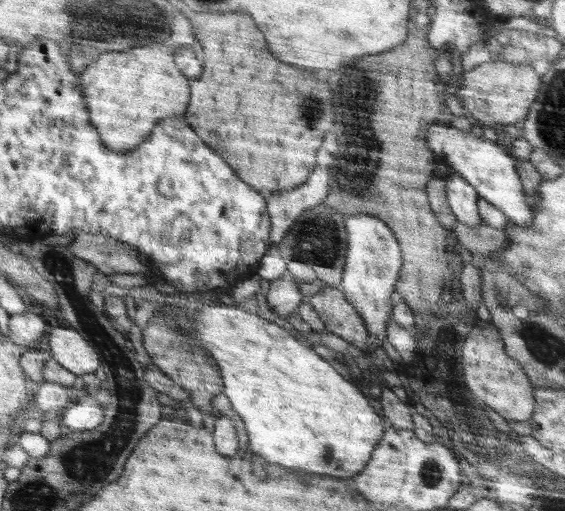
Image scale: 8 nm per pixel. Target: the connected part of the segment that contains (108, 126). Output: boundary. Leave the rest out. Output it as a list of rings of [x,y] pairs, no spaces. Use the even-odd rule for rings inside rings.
[[[150,42],[122,52],[102,53],[80,74],[89,116],[94,118],[90,122],[114,152],[133,151],[149,139],[158,122],[172,116],[184,116],[188,108],[188,77],[174,66],[173,54],[166,46]]]

